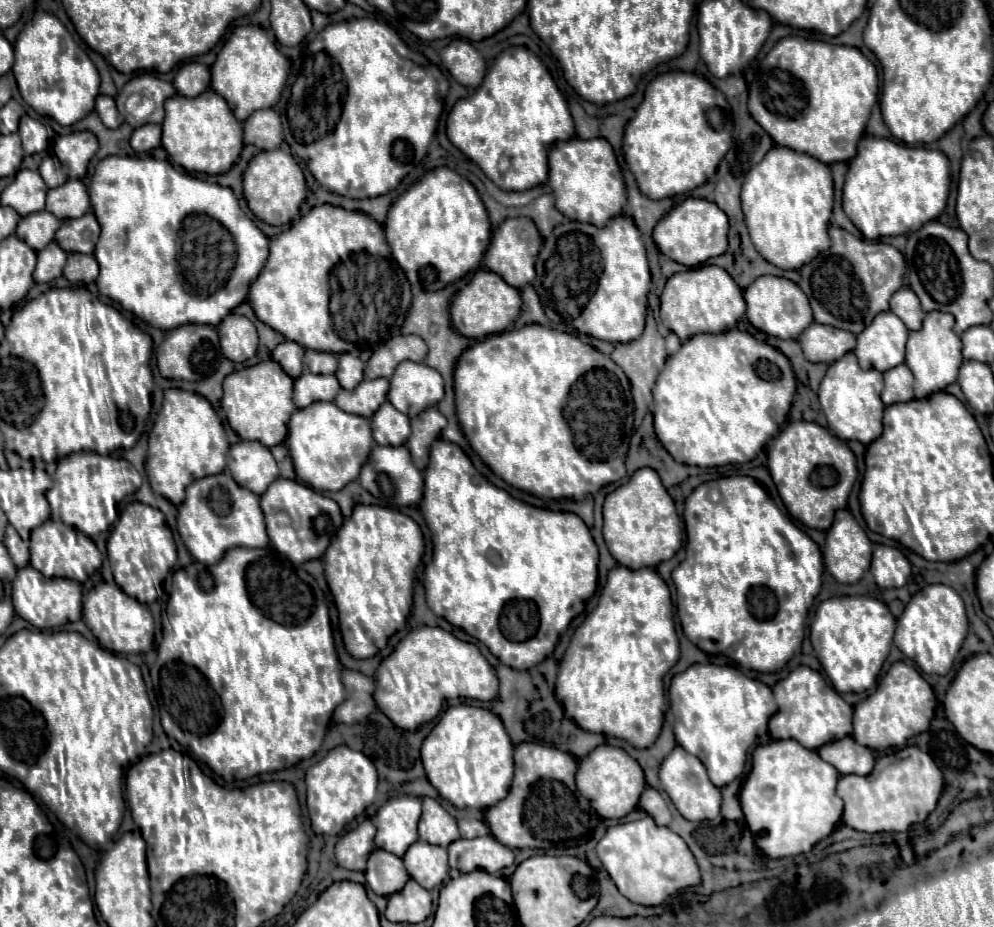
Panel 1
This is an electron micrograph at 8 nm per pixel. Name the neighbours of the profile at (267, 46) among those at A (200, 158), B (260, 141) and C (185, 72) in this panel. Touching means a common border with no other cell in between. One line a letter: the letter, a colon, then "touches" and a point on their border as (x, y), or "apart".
A: touches (227, 104)
B: touches (257, 109)
C: touches (209, 78)

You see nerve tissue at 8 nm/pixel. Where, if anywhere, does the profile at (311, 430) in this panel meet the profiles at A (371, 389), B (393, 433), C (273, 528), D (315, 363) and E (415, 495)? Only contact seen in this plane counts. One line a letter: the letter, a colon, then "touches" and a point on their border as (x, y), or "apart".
A: touches (350, 412)
B: touches (371, 432)
C: touches (310, 486)
D: apart
E: touches (366, 461)

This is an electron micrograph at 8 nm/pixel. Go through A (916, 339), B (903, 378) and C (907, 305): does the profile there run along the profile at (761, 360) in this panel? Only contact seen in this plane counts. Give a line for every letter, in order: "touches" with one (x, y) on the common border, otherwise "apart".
A: apart
B: apart
C: apart

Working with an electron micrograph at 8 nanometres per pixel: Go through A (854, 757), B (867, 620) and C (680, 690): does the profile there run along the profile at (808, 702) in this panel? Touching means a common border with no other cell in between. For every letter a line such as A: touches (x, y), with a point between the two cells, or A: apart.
A: touches (833, 741)
B: touches (832, 686)
C: touches (775, 713)

